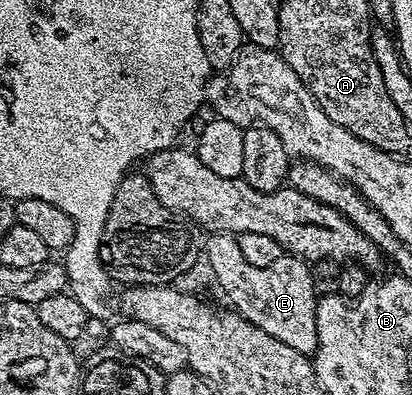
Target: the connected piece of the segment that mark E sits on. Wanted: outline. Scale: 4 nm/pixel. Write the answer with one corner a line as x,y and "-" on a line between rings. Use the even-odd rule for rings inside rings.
211,233
204,242
204,262
210,265
222,294
229,305
243,318
256,324
268,336
276,336
288,348
310,356
318,348
316,328
316,308
318,298
312,288
310,266
301,258
284,256
268,268
255,268
244,260
240,253
240,244
233,234

